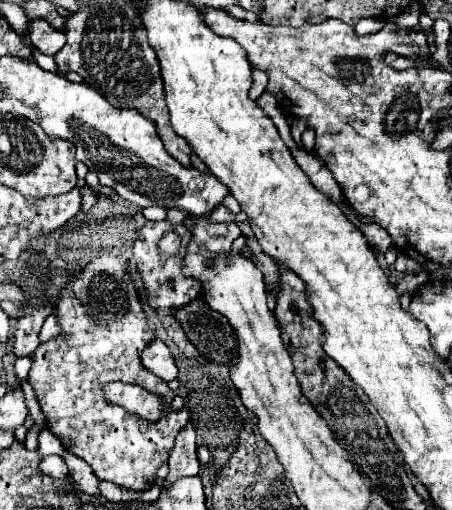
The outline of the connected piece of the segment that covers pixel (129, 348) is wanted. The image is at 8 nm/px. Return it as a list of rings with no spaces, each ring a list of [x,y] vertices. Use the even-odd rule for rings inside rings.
[[[92,187],[92,191],[96,191],[96,207],[92,211],[80,211],[76,217],[64,223],[60,231],[52,231],[52,235],[44,235],[44,239],[36,239],[36,243],[32,245],[32,249],[40,251],[50,261],[52,275],[62,277],[60,287],[64,285],[66,287],[60,291],[58,305],[56,305],[56,319],[60,325],[60,335],[48,343],[42,343],[32,353],[32,367],[28,373],[28,383],[32,385],[36,393],[42,413],[46,415],[46,427],[60,439],[66,451],[84,459],[100,481],[110,481],[130,491],[146,491],[154,485],[158,467],[164,461],[168,461],[170,449],[174,447],[176,433],[192,417],[188,407],[182,407],[180,411],[174,411],[170,407],[174,397],[181,396],[186,401],[188,390],[180,386],[177,390],[170,391],[164,385],[160,387],[160,391],[154,391],[154,373],[144,369],[144,365],[138,359],[142,349],[148,343],[152,343],[156,335],[144,315],[138,287],[128,271],[130,267],[128,259],[132,259],[132,251],[118,251],[118,247],[132,245],[132,239],[136,239],[134,233],[124,227],[124,221],[120,223],[120,215],[126,213],[132,205],[116,195],[102,193],[98,187]],[[110,381],[132,383],[132,385],[144,387],[146,391],[158,393],[164,401],[160,419],[138,421],[138,415],[132,415],[118,405],[110,405],[102,395],[104,383],[110,383]]]

